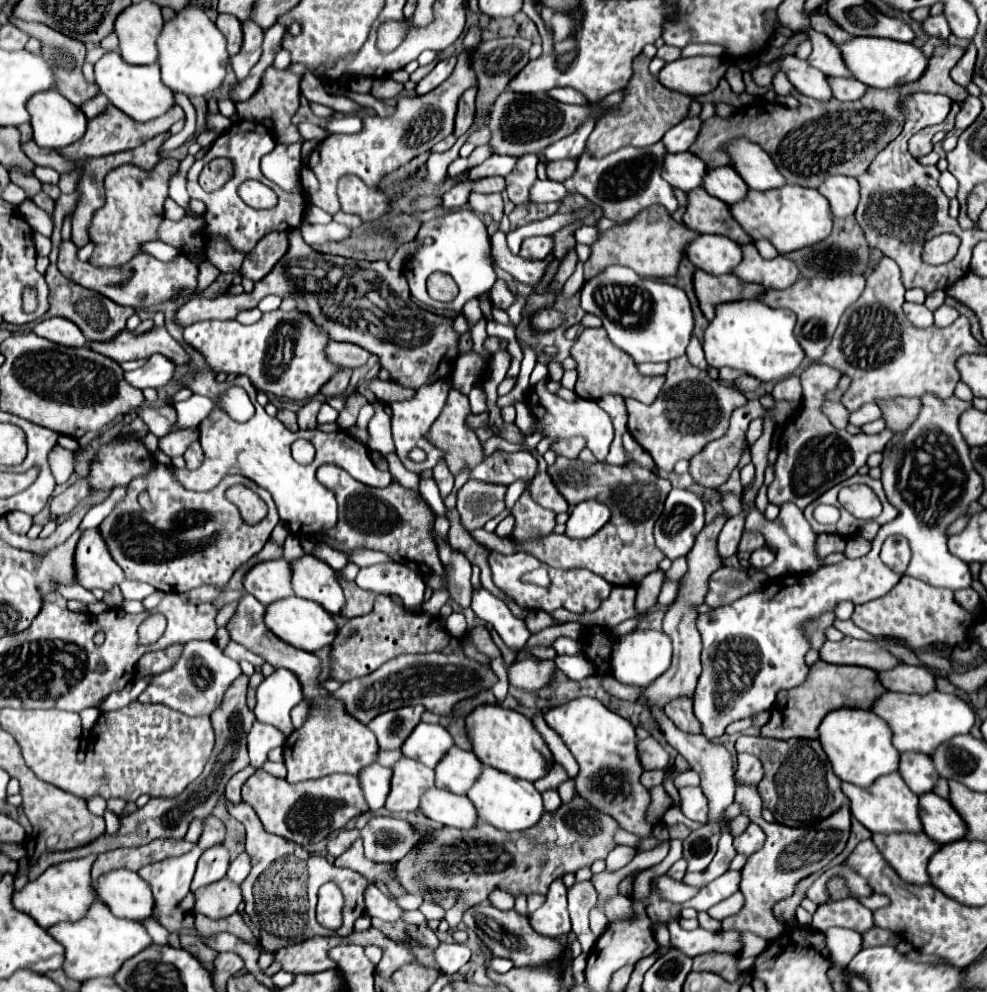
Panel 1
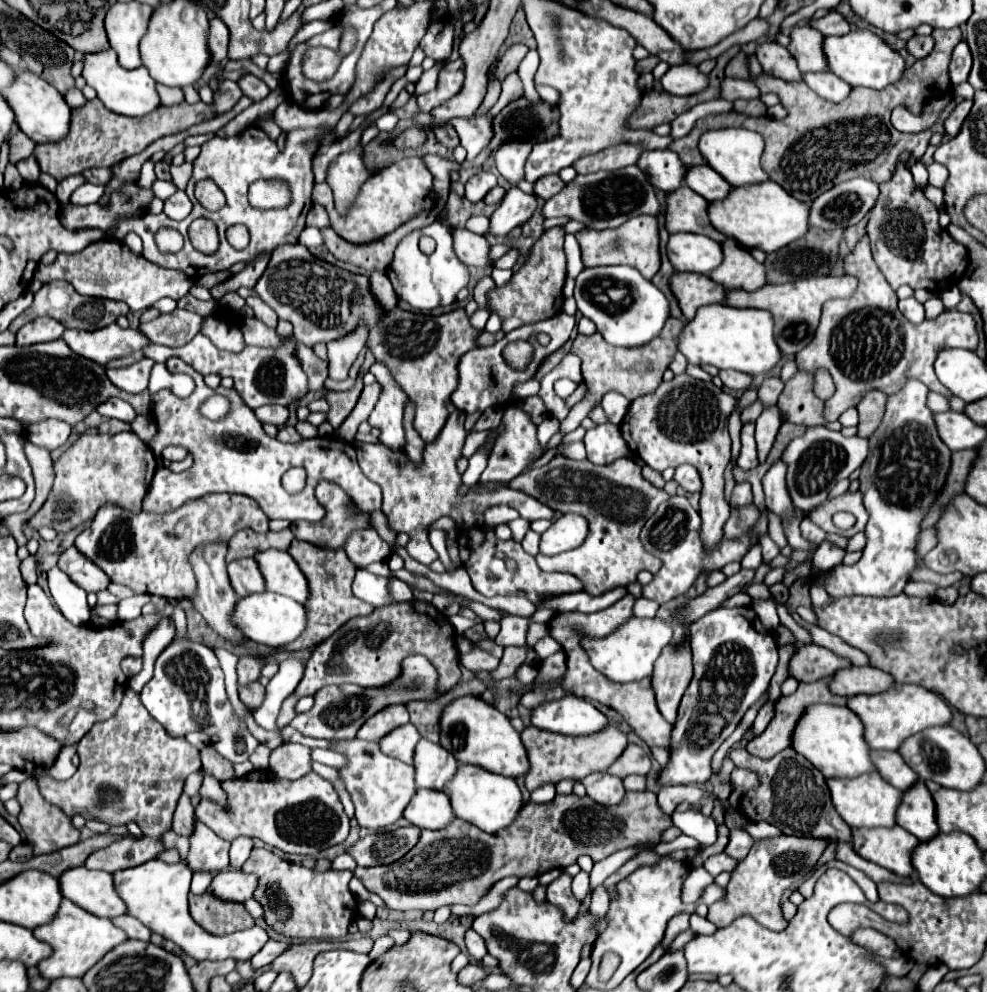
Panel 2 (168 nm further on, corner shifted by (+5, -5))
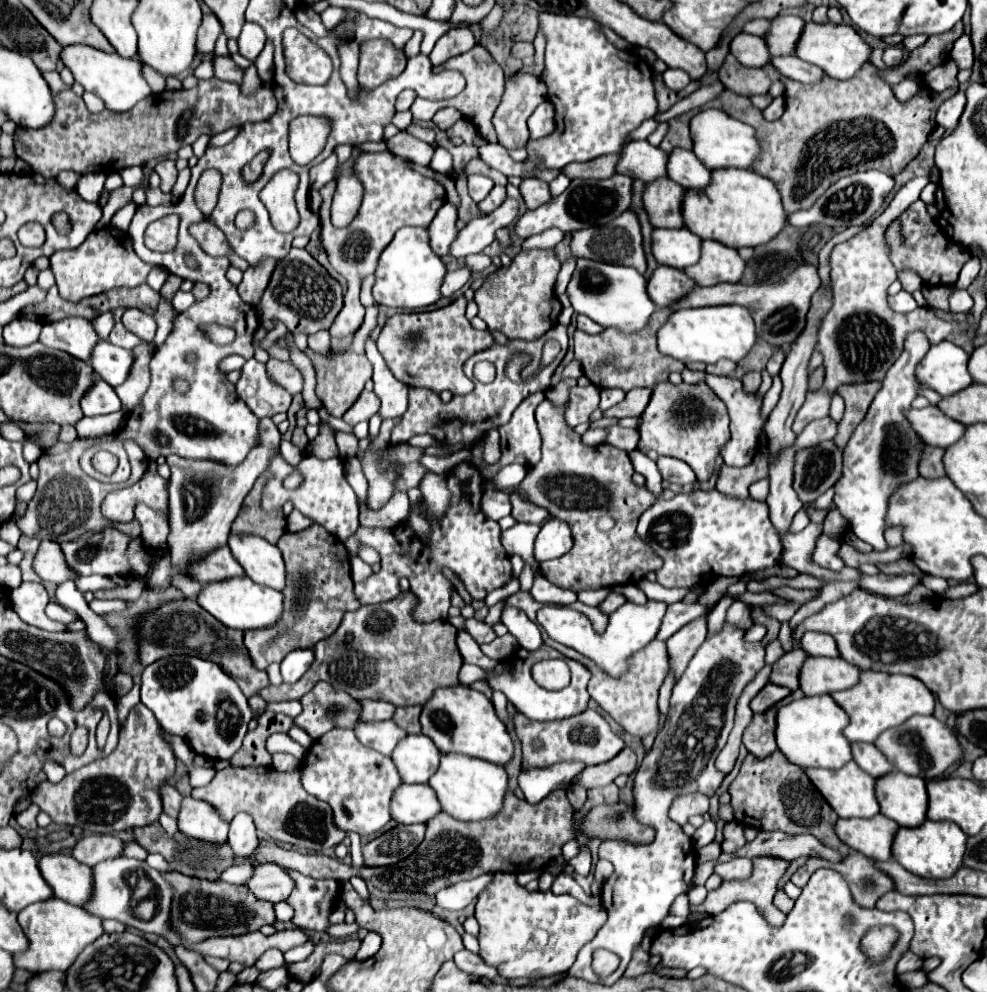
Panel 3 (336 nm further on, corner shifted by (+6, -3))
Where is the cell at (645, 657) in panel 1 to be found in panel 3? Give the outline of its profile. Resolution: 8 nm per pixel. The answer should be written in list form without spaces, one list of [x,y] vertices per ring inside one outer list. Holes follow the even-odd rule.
[[[648,600],[644,606],[636,606],[636,604],[626,602],[616,612],[610,614],[610,622],[608,622],[608,628],[606,628],[604,634],[594,632],[590,620],[584,614],[570,610],[566,606],[544,606],[544,608],[540,608],[538,610],[538,622],[542,624],[542,628],[548,632],[548,636],[552,640],[566,644],[566,646],[572,646],[580,654],[588,656],[606,674],[622,676],[630,668],[630,658],[656,638],[664,614],[666,614],[664,602]]]

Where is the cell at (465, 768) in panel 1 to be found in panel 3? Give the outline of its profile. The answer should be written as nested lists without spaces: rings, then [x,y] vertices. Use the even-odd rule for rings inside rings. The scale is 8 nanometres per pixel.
[[[412,734],[400,740],[392,760],[406,784],[426,784],[440,766],[440,750],[428,736]]]

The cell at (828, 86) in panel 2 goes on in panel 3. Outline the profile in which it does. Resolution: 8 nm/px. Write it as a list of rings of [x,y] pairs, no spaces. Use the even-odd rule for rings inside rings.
[[[778,56],[772,58],[772,66],[776,66],[776,70],[796,82],[802,84],[820,84],[820,80],[824,78],[824,70],[818,66],[812,66],[804,60],[800,60],[798,56]]]

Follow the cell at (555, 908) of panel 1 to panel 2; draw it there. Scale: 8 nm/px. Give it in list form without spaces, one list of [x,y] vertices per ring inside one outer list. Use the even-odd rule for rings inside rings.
[[[561,874],[557,880],[553,880],[547,886],[547,902],[553,902],[555,906],[559,906],[565,912],[567,920],[573,920],[573,916],[577,916],[581,902],[573,896],[571,892],[571,876],[569,874]]]

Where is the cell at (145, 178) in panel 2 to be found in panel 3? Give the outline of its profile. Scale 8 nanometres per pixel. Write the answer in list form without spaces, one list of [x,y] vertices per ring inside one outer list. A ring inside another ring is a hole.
[[[131,200],[125,207],[120,209],[112,218],[111,226],[127,232],[130,222],[137,209],[136,203]],[[113,224],[113,225],[112,225]]]

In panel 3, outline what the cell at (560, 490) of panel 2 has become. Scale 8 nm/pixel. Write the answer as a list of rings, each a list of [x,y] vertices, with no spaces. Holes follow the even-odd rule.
[[[550,400],[538,404],[536,422],[542,436],[542,460],[536,468],[530,468],[524,480],[510,488],[498,488],[492,480],[484,480],[482,490],[526,494],[530,502],[546,508],[550,516],[560,516],[572,526],[572,550],[560,558],[540,564],[546,578],[560,588],[582,592],[638,582],[648,572],[662,568],[662,560],[636,534],[638,518],[656,502],[656,494],[652,494],[646,486],[636,486],[632,482],[634,468],[626,452],[608,444],[584,446],[580,436],[564,422],[564,408],[566,406],[556,408]],[[604,516],[612,520],[612,528],[608,530],[602,530],[600,526]]]

